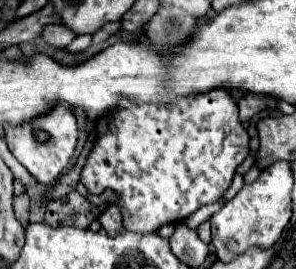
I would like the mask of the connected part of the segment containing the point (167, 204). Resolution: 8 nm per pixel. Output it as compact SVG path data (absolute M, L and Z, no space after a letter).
M212 90L210 94L200 94L200 96L192 96L192 98L180 98L178 102L174 104L144 104L144 102L132 102L132 100L122 100L120 106L114 110L114 112L108 112L106 116L102 116L98 122L96 122L96 128L98 128L98 140L96 140L96 146L94 150L90 152L84 168L82 168L82 184L92 192L92 194L102 194L106 188L112 188L120 194L120 200L118 200L118 206L124 214L124 228L126 230L134 230L134 232L140 232L140 234L146 234L146 232L156 232L158 228L162 228L164 224L176 224L176 222L182 222L186 220L190 214L194 214L200 206L206 206L206 204L212 204L216 202L218 198L222 198L222 194L228 190L234 174L236 174L236 168L244 162L244 158L248 156L248 132L244 130L240 118L238 118L238 106L234 104L234 100L230 98L230 94L226 90Z

